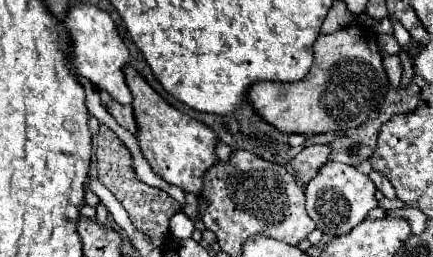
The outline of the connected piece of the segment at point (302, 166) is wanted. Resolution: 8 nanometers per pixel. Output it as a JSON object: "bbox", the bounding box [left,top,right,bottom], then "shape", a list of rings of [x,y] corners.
{"bbox":[292,143,332,183],"shape":[[[326,143],[326,145],[308,145],[304,147],[294,159],[292,159],[292,167],[296,171],[296,177],[300,183],[308,183],[316,173],[318,169],[330,161],[330,153],[332,153],[332,147]]]}

